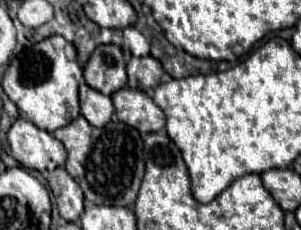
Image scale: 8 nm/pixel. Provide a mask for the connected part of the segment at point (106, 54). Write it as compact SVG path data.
M99 44L93 50L83 74L91 88L111 96L127 84L123 50L117 44Z

